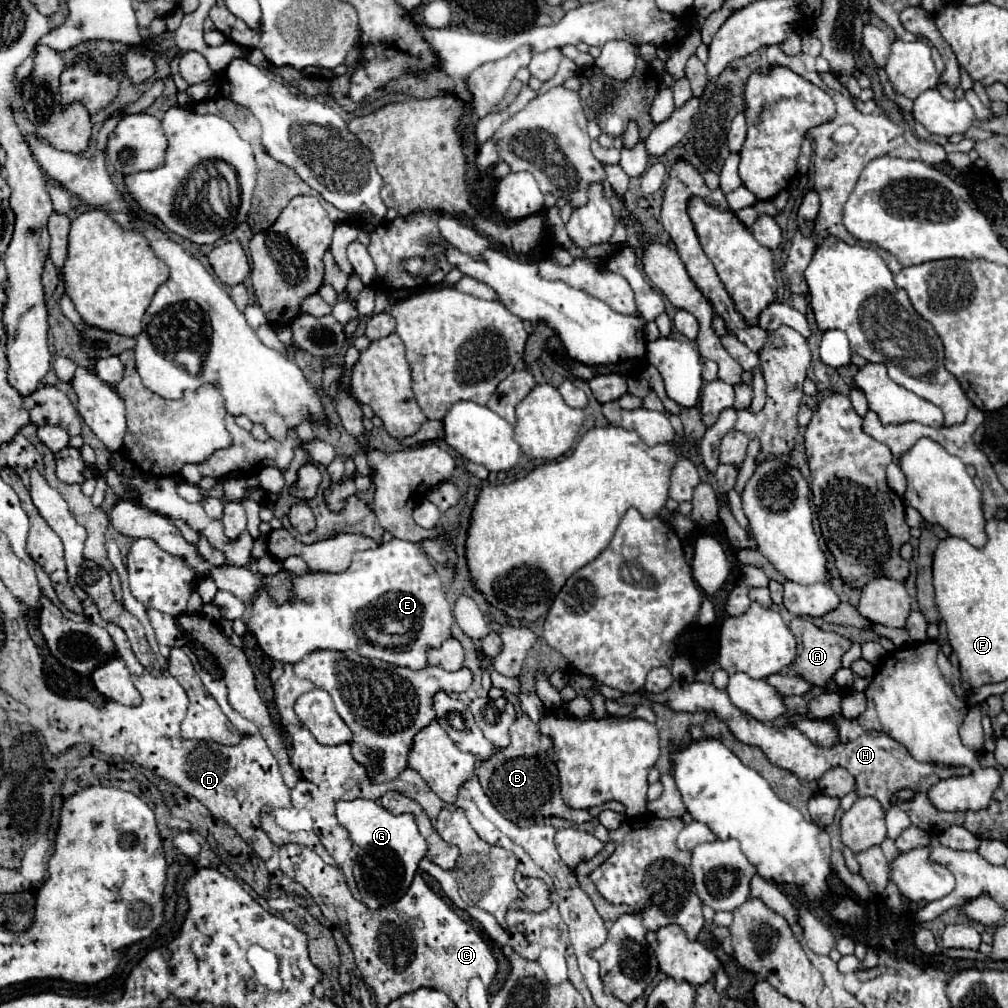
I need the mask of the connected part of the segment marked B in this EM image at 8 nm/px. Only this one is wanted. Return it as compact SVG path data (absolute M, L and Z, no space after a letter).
M521 714L513 722L509 734L511 734L511 744L479 766L481 786L485 794L491 798L493 806L503 816L517 822L519 826L531 826L549 816L559 816L577 824L589 822L591 816L585 810L575 810L567 806L565 800L561 798L557 766L553 758L547 754L553 744L551 738L543 736L537 724L527 714Z

